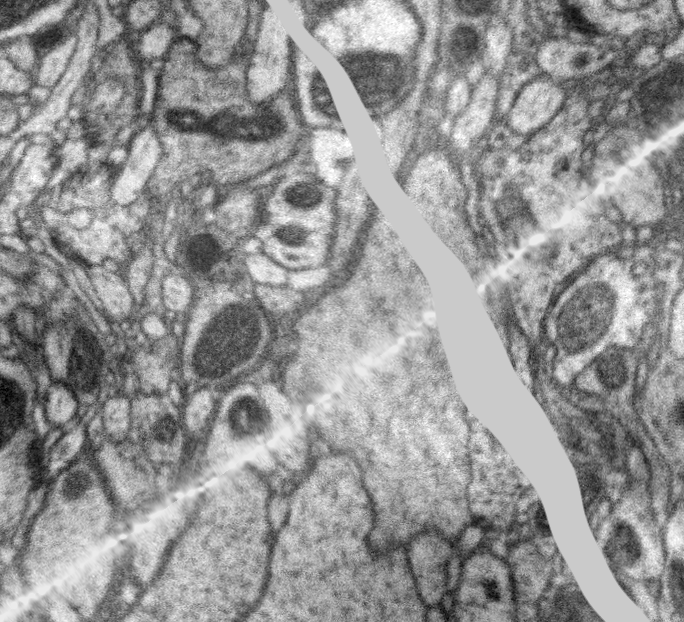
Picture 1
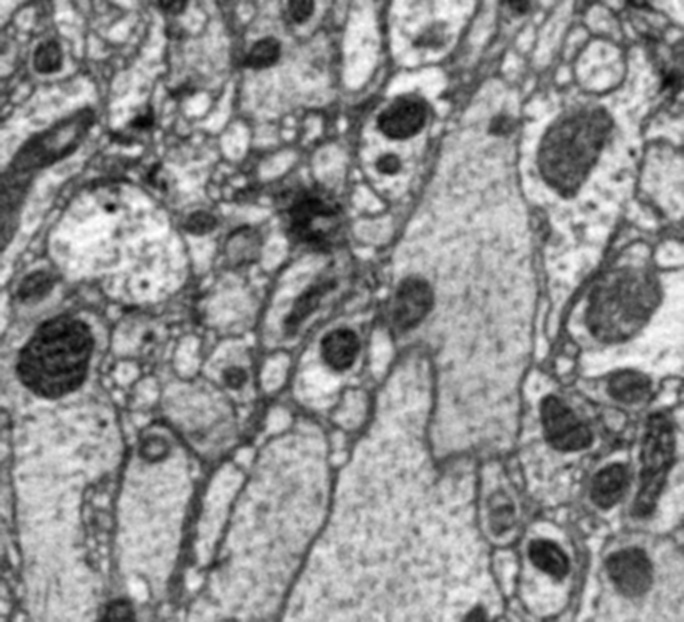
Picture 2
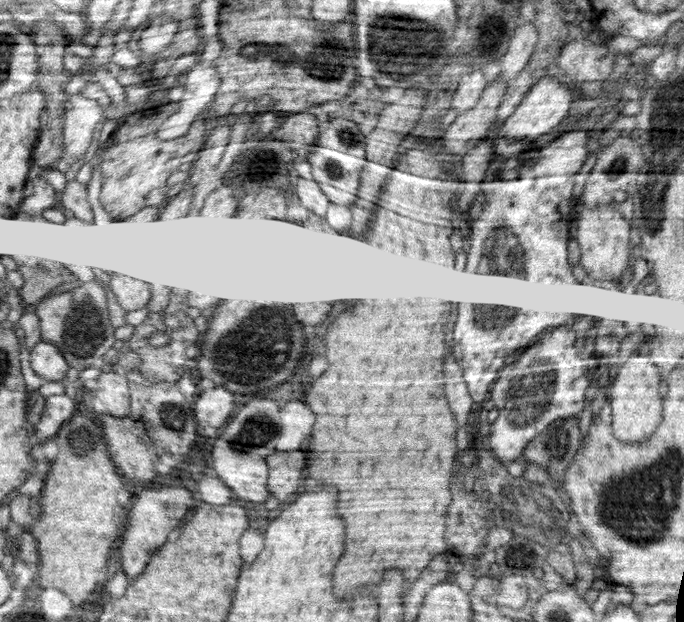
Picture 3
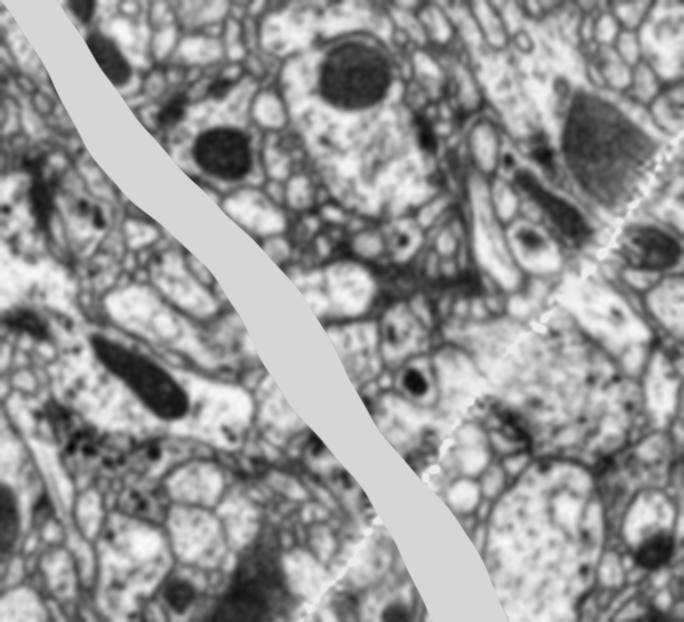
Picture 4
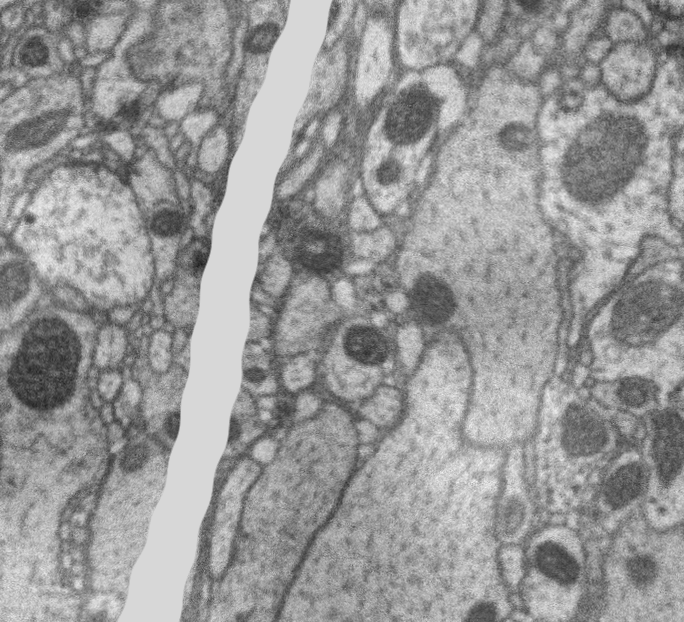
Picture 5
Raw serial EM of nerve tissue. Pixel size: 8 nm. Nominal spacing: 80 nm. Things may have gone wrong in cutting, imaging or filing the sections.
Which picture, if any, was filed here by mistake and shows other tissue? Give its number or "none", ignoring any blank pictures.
4

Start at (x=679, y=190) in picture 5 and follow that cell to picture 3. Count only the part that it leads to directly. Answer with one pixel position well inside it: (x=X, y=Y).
(x=604, y=239)

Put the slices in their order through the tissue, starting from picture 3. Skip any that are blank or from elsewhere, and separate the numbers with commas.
3, 1, 2, 5

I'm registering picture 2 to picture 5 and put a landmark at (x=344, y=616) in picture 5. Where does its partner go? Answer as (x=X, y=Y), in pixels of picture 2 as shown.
(x=343, y=621)

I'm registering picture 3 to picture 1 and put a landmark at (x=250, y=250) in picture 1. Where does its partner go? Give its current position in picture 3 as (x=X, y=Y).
(x=302, y=171)

